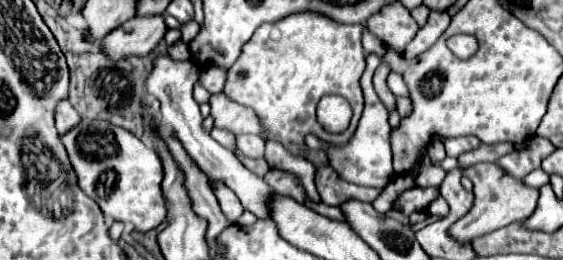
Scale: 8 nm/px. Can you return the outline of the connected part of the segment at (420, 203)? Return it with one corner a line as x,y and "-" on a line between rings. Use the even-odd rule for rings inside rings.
412,187
400,195
396,205
402,207
404,215
410,215
414,211
424,211
438,195
440,193
436,187
426,187
426,189
424,187

